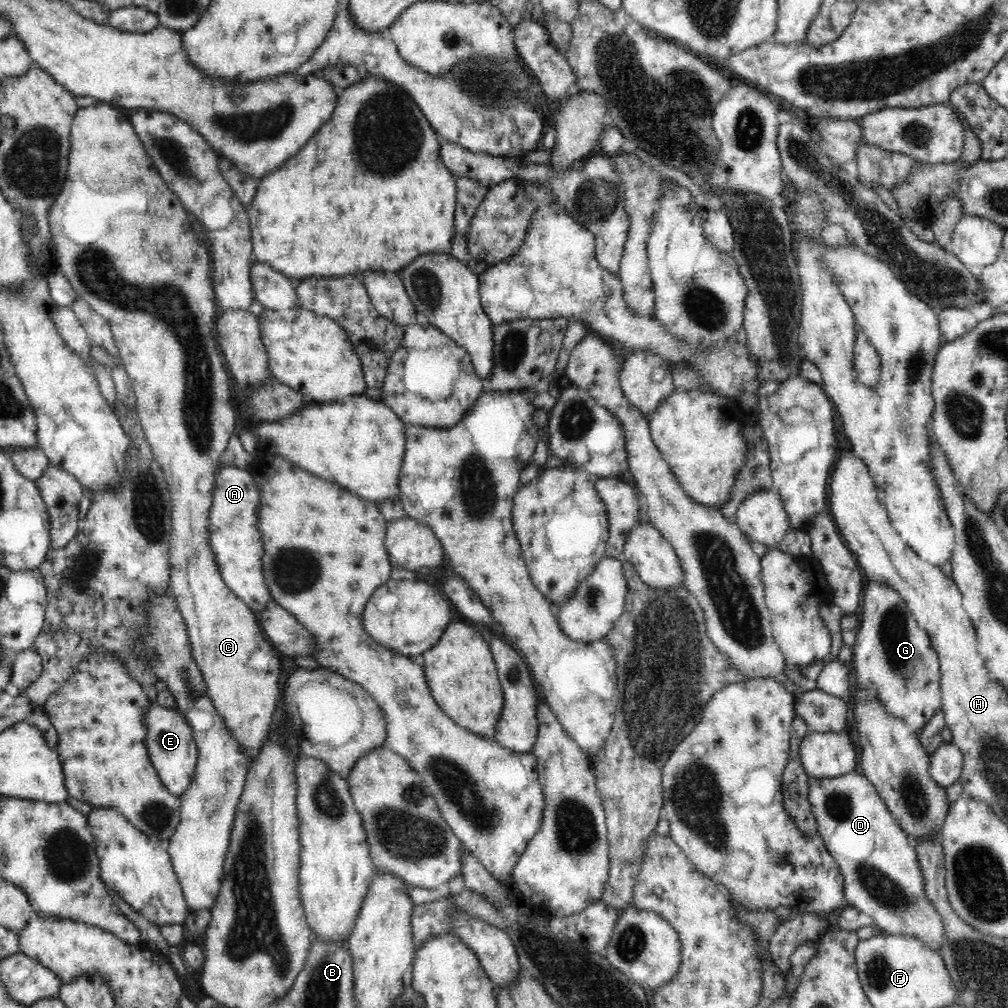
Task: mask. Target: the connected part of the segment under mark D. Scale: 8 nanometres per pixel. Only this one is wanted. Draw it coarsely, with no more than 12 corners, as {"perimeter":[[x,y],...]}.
{"perimeter":[[856,771],[810,777],[845,904],[940,952],[915,847]]}

